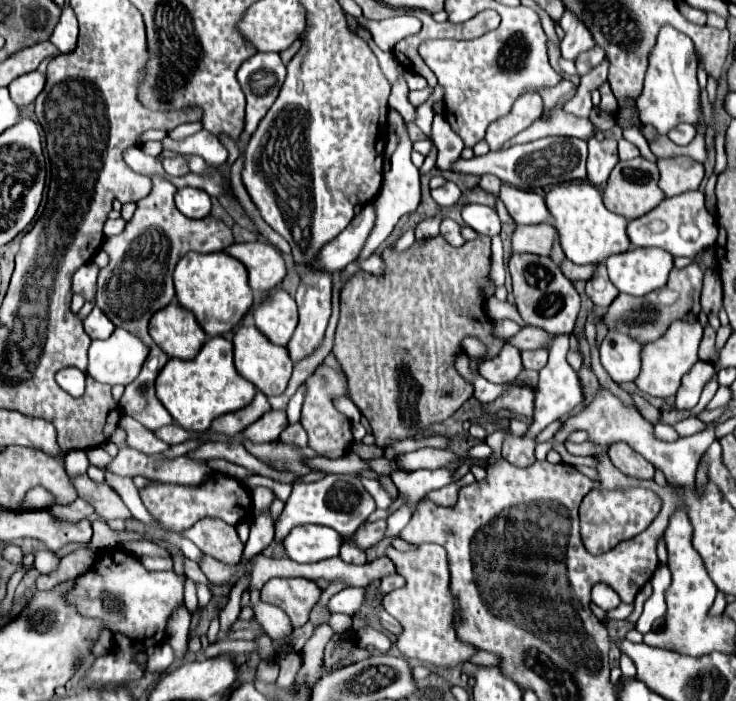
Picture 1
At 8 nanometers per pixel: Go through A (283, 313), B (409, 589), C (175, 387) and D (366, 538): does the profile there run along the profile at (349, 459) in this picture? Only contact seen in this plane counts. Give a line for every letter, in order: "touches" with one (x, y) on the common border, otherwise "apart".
A: apart
B: apart
C: apart
D: apart

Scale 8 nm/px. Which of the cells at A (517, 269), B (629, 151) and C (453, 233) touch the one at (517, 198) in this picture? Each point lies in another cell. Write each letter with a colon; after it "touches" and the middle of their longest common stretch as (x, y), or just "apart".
A: apart
B: apart
C: apart

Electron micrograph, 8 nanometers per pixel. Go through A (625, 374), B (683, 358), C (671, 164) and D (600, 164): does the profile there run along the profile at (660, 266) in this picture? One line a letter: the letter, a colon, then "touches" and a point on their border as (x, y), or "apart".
A: apart
B: apart
C: apart
D: apart

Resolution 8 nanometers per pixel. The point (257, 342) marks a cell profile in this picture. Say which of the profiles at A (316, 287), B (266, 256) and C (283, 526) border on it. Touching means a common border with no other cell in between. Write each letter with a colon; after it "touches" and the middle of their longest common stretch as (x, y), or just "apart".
A: touches (289, 355)
B: apart
C: apart

